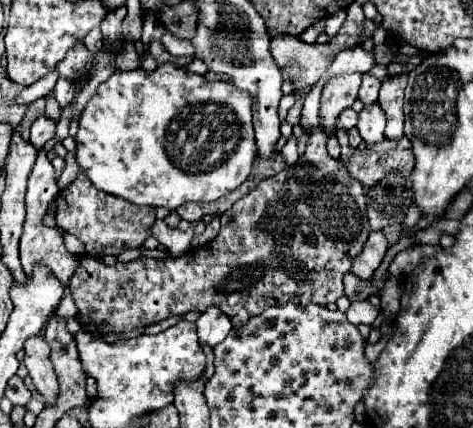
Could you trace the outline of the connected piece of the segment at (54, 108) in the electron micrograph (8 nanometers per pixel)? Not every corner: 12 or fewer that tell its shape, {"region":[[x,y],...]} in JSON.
{"region":[[52,90],[46,96],[44,115],[54,119],[60,119],[61,107]]}

